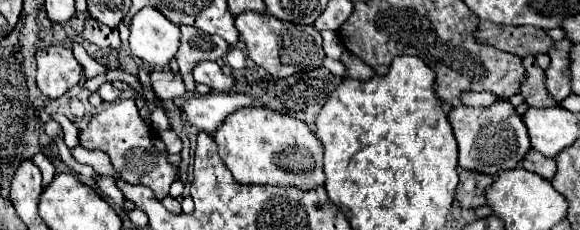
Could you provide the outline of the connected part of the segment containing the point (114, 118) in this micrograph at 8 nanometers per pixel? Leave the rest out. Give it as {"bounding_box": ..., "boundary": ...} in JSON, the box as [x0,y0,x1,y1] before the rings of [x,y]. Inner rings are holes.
{"bounding_box":[80,99,176,199],"boundary":[[[134,99],[106,105],[80,131],[80,145],[84,145],[86,149],[100,149],[108,153],[112,159],[112,165],[116,167],[118,175],[124,181],[146,185],[156,193],[158,199],[164,199],[170,191],[172,181],[176,179],[176,167],[168,163],[166,153],[160,153],[158,149],[154,149],[152,139],[154,139],[154,133],[148,133],[148,123],[142,121]]]}

